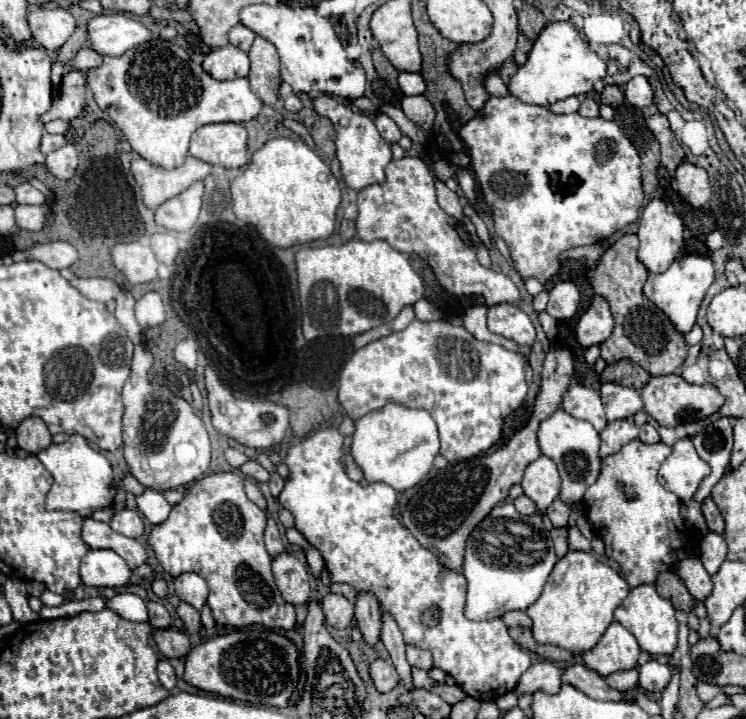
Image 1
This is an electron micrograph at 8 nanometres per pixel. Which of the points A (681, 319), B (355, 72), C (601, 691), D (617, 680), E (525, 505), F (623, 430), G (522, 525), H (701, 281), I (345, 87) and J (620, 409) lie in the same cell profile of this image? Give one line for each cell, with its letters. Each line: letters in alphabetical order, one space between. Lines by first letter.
A H
B I
C
D
E
F
G
J

